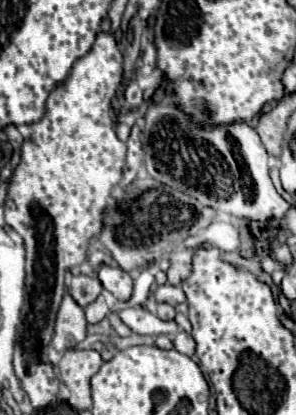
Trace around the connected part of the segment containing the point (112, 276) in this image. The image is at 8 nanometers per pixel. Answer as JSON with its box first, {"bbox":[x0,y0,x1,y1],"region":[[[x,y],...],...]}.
{"bbox":[99,267,133,301],"region":[[[101,267],[99,281],[107,291],[111,291],[119,301],[129,301],[133,291],[133,279],[127,271],[119,267]]]}

